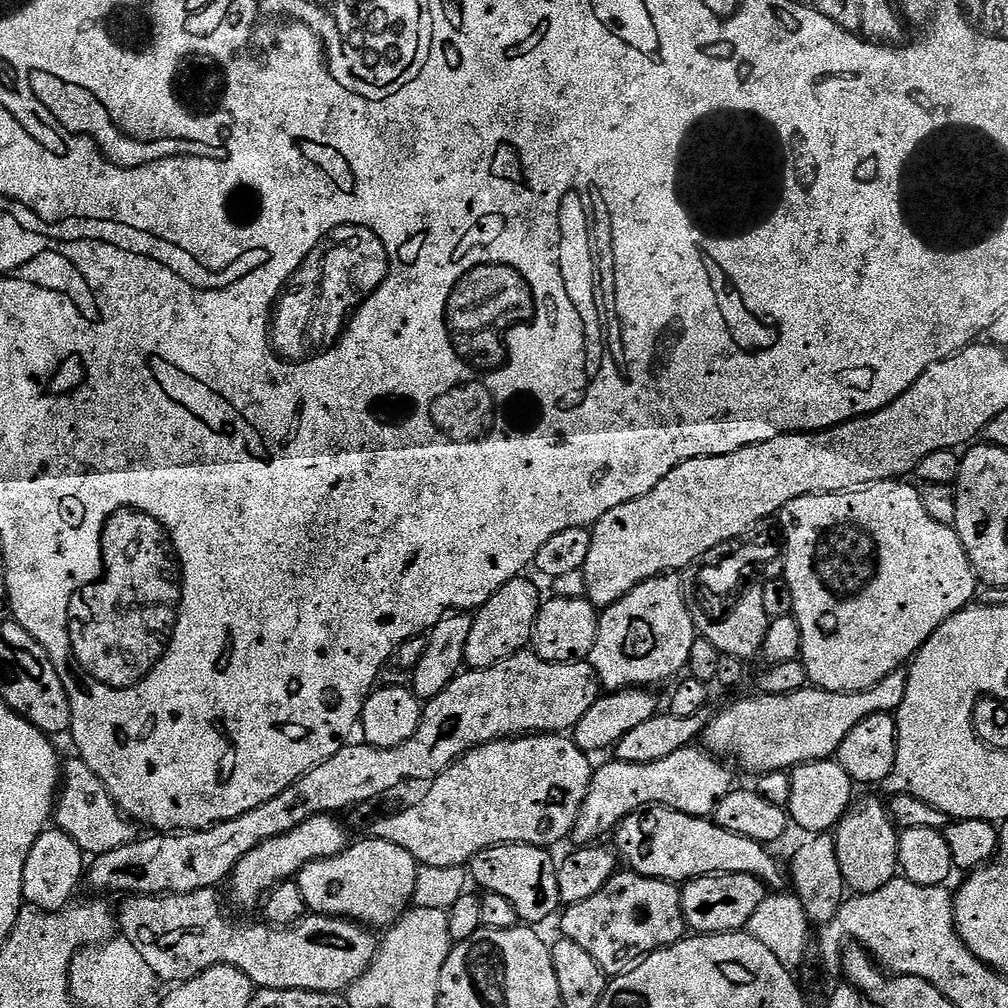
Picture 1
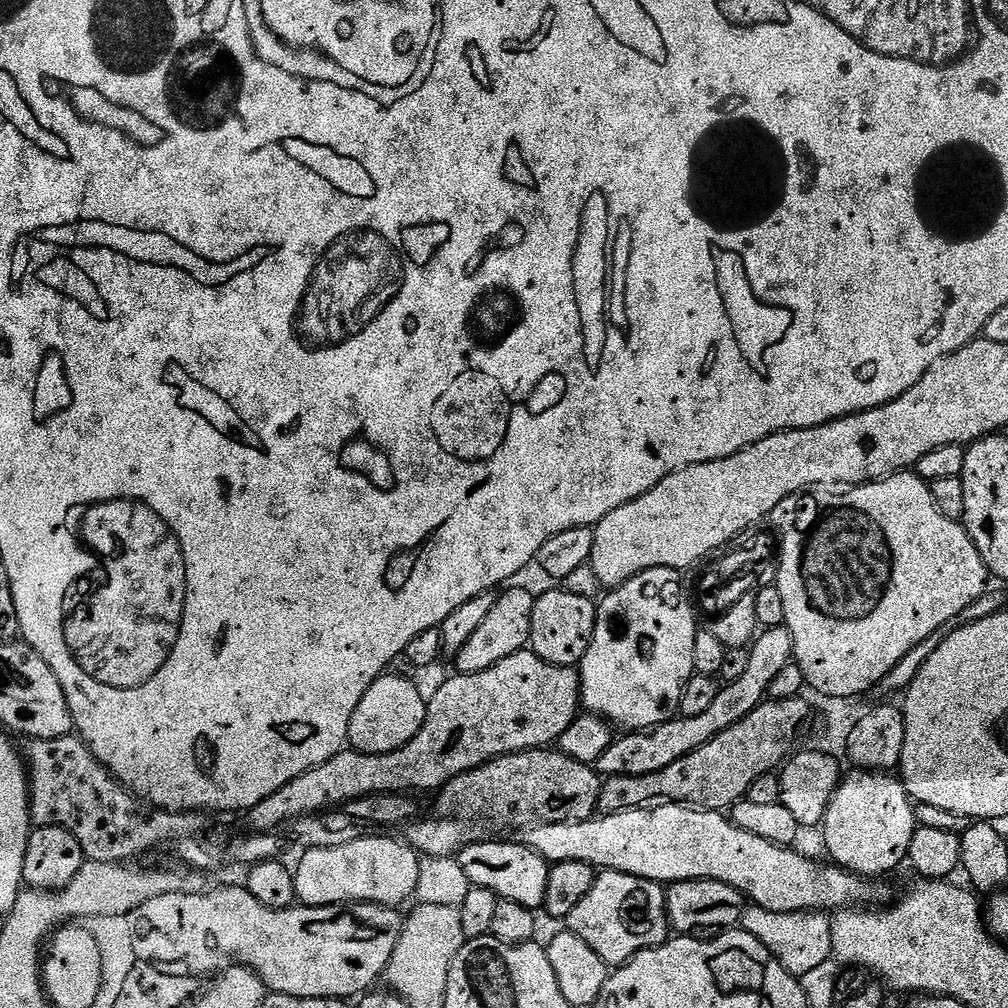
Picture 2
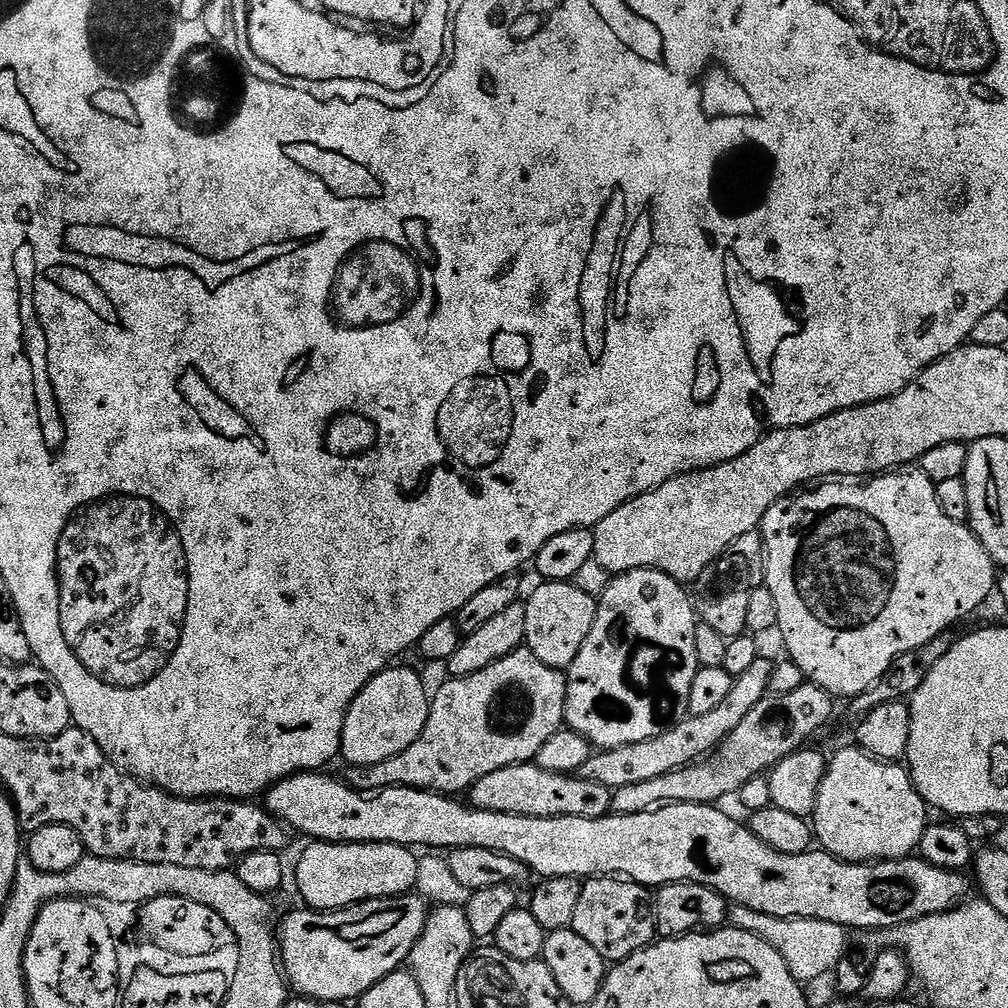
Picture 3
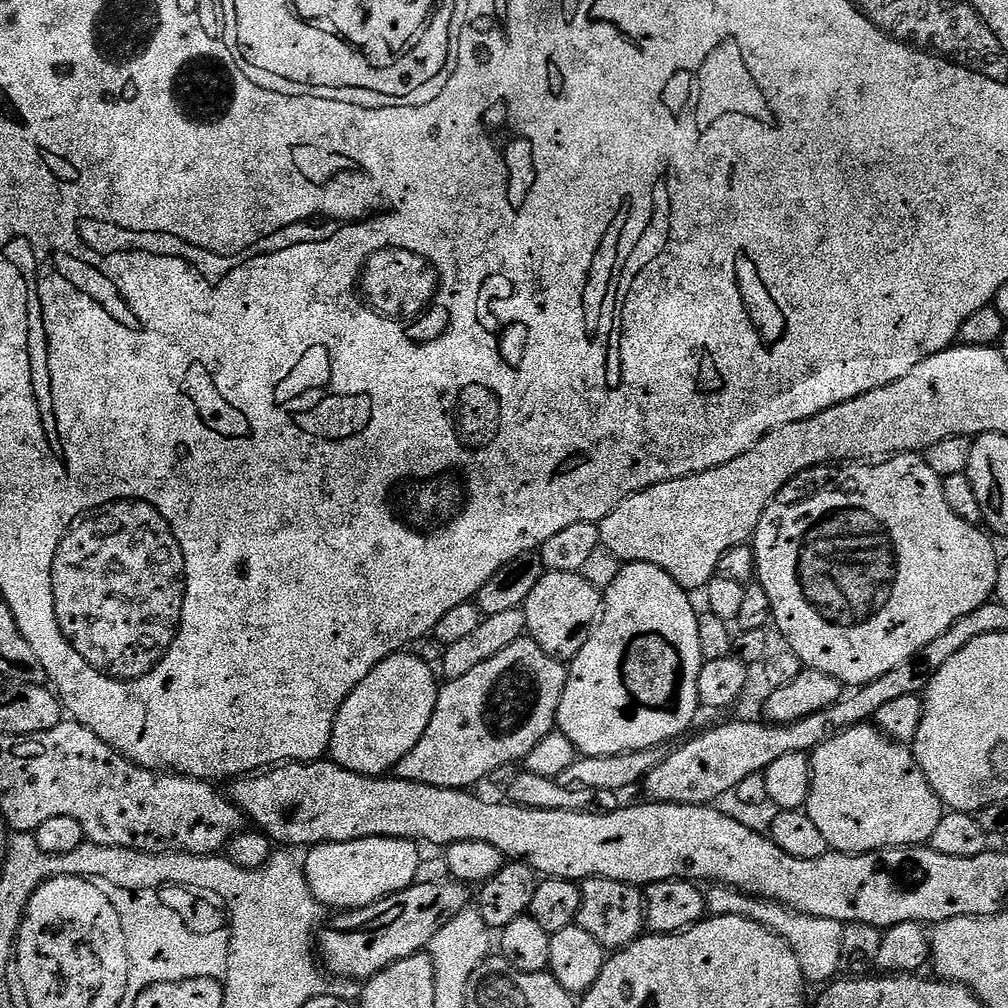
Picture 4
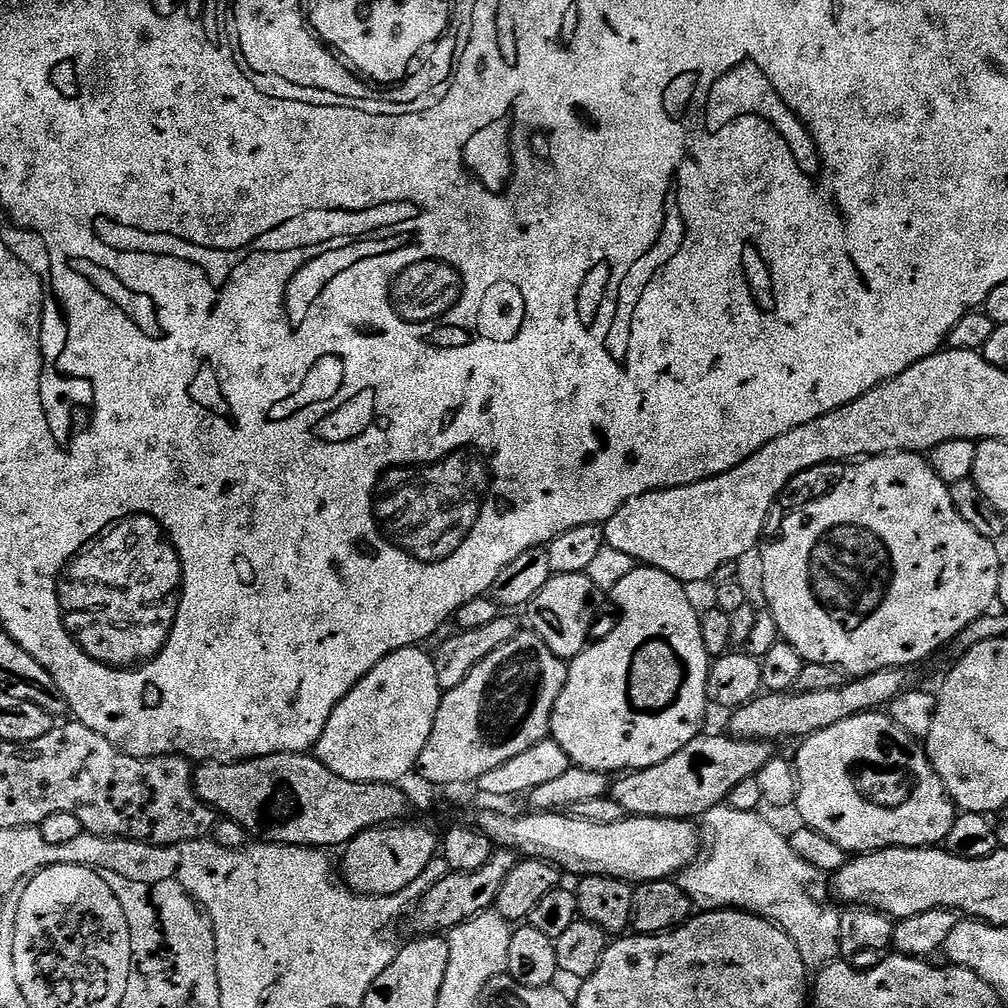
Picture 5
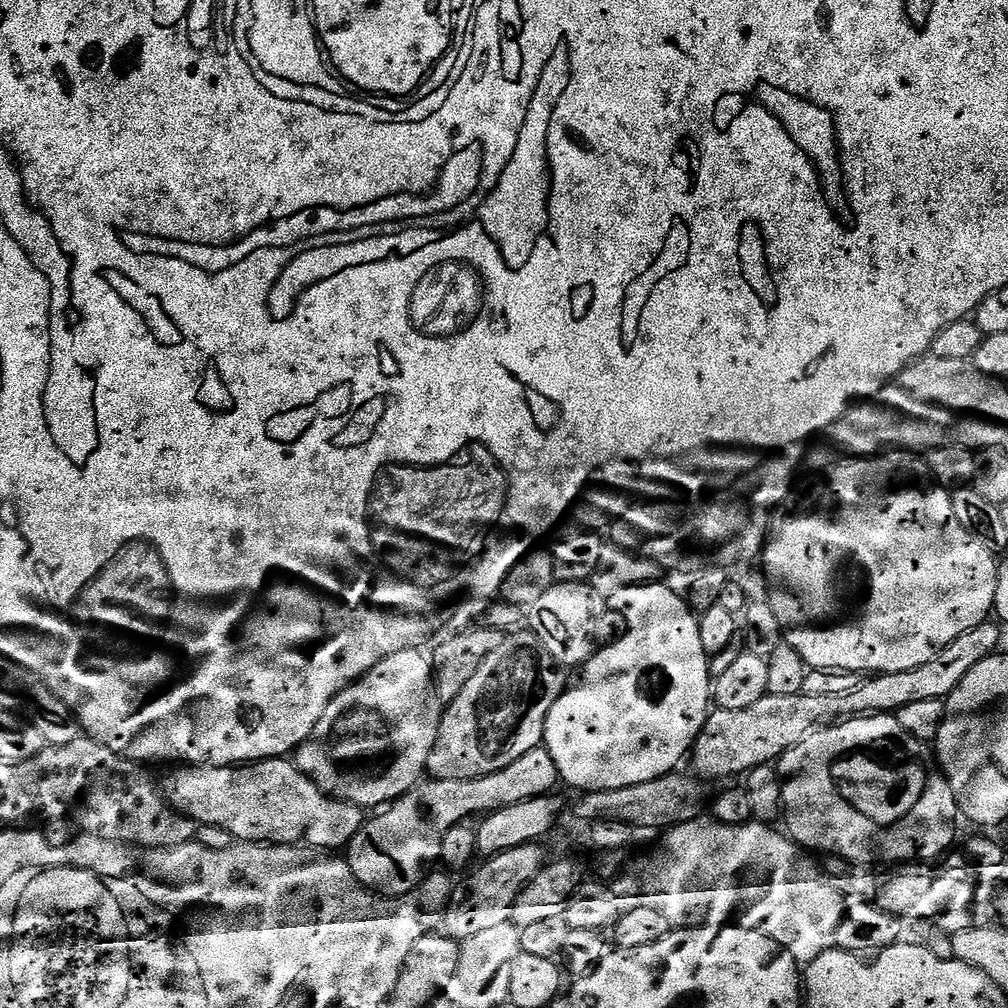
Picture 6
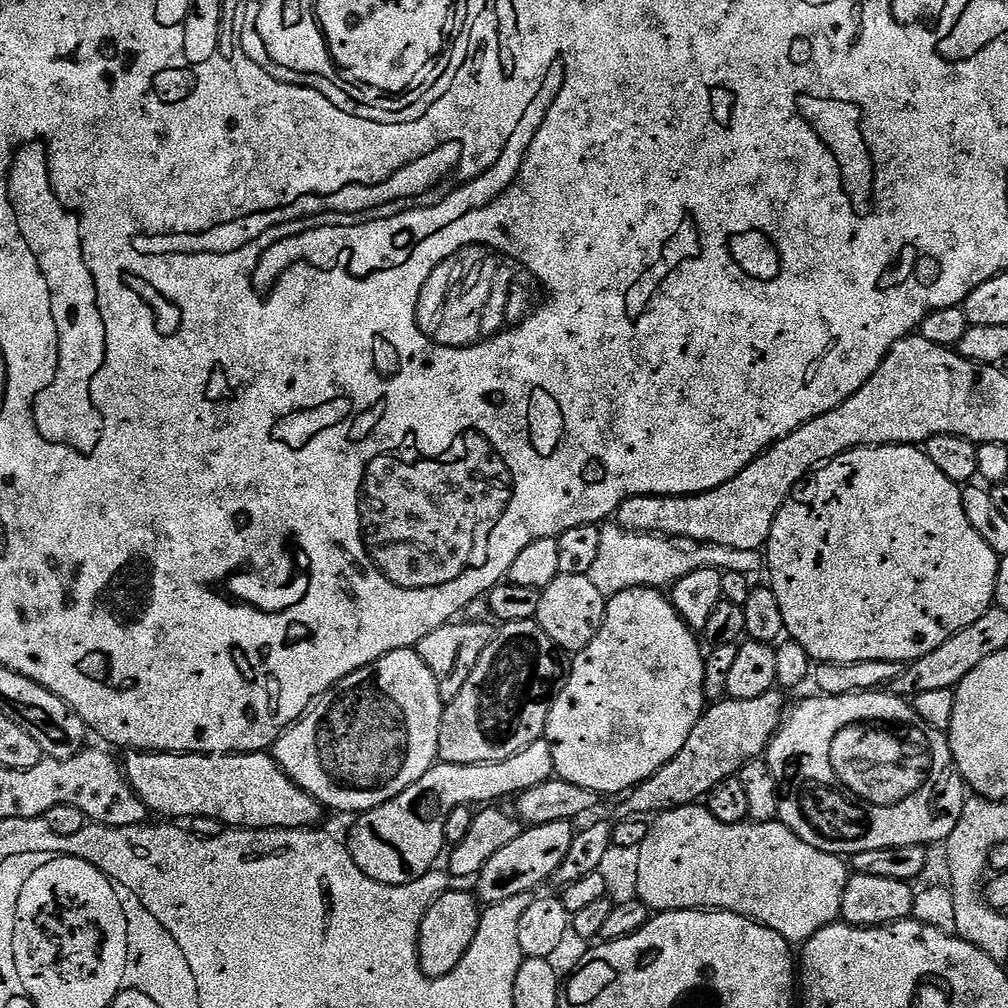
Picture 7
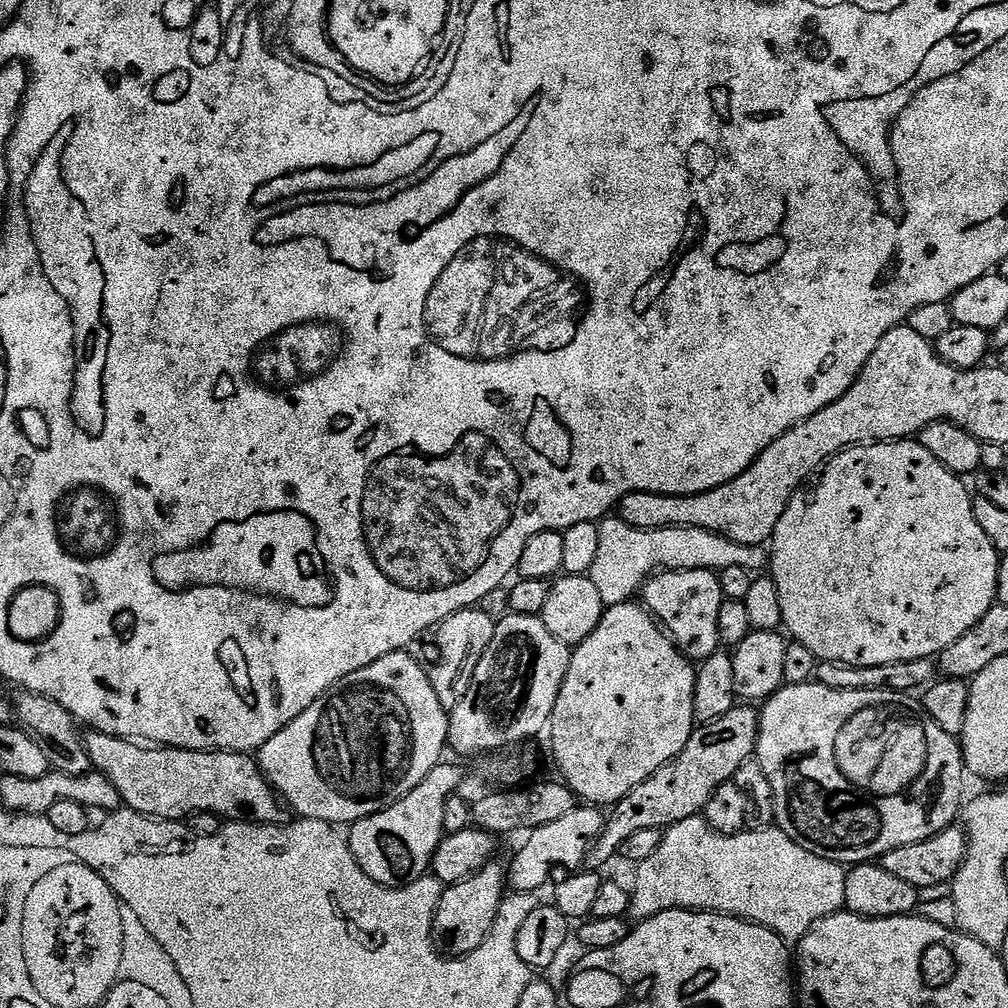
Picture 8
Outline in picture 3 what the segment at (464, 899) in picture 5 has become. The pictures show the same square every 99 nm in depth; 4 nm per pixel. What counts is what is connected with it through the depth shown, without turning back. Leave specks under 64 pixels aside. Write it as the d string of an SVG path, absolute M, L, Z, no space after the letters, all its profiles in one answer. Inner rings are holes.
M405 894L403 896L386 896L382 900L364 900L360 904L351 904L348 908L338 908L334 912L321 912L319 910L303 910L304 912L292 912L284 920L284 925L278 928L278 955L282 961L284 975L291 989L301 997L309 1000L343 1000L359 1001L375 984L390 973L397 971L404 959L411 957L416 951L416 943L422 938L430 917L430 905L419 894Z

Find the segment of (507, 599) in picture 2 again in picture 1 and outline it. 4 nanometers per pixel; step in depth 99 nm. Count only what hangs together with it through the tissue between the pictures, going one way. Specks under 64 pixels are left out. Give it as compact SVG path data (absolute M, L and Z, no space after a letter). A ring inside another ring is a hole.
M528 578L506 582L488 601L475 609L470 626L470 638L466 638L465 665L469 669L489 668L514 654L525 651L532 643L534 622L542 603L542 595L536 584Z

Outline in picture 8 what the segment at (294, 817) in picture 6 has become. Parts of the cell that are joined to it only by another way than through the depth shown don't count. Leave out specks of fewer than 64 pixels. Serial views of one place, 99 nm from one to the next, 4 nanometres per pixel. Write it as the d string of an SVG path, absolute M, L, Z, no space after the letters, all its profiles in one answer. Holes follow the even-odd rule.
M89 731L87 735L86 747L93 769L101 772L112 783L114 790L118 790L121 801L131 811L157 820L177 822L195 813L212 813L217 818L225 816L223 819L228 822L245 820L258 824L279 824L285 819L281 801L260 771L259 763L251 755L243 752L191 752L185 748L141 746L122 736L107 736L104 732Z

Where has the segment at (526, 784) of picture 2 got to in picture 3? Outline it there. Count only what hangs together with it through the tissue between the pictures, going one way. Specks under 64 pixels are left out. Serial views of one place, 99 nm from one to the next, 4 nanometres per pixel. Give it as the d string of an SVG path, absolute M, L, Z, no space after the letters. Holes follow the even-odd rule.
M529 762L506 766L502 770L494 770L494 774L486 774L486 778L472 785L470 804L471 807L482 810L519 816L602 818L612 812L612 793L613 789L598 782L590 782L576 774L563 776L557 772L542 770L542 766Z

